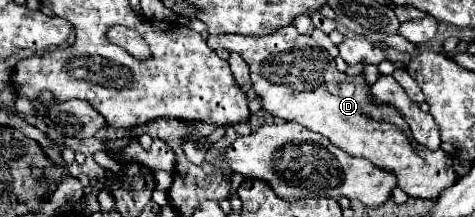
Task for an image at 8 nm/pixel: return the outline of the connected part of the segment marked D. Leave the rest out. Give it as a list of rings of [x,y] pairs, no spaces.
[[[294,25],[270,35],[210,35],[208,47],[224,47],[242,55],[250,65],[256,95],[262,97],[264,109],[274,117],[296,121],[328,137],[338,149],[354,157],[366,157],[374,165],[394,171],[398,185],[410,197],[436,199],[442,189],[458,179],[450,155],[442,149],[430,151],[414,143],[406,119],[402,119],[390,103],[374,103],[374,99],[370,99],[370,83],[362,73],[340,73],[334,59],[330,61],[328,51],[316,49],[316,41],[310,35],[300,35]]]

